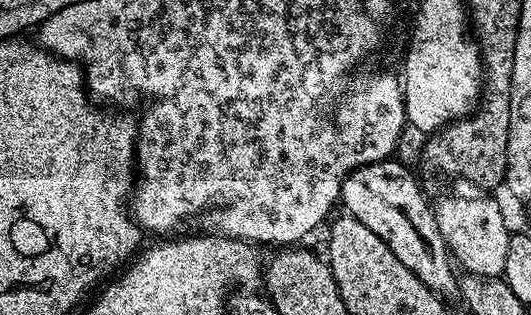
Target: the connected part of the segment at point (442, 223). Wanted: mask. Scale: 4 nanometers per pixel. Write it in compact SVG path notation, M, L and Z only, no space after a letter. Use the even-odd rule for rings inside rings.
M479 195L483 197L443 197L438 202L434 202L433 208L437 227L447 244L447 251L451 254L454 264L460 270L481 275L482 277L502 278L505 271L505 255L509 255L509 243L511 233L507 229L507 221L503 218L503 213L499 210L497 202L491 195Z

